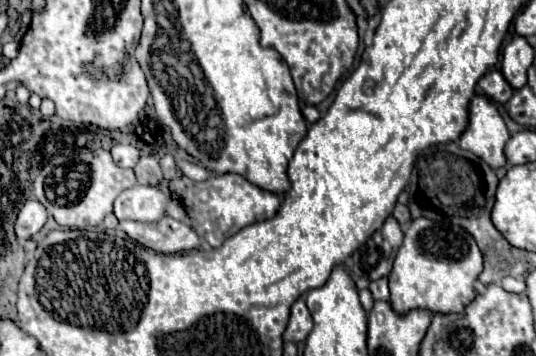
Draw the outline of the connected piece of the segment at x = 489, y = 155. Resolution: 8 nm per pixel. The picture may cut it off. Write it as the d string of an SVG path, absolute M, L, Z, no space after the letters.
M474 96L470 102L468 126L458 144L488 162L494 170L506 166L504 146L510 138L504 118L486 96Z

